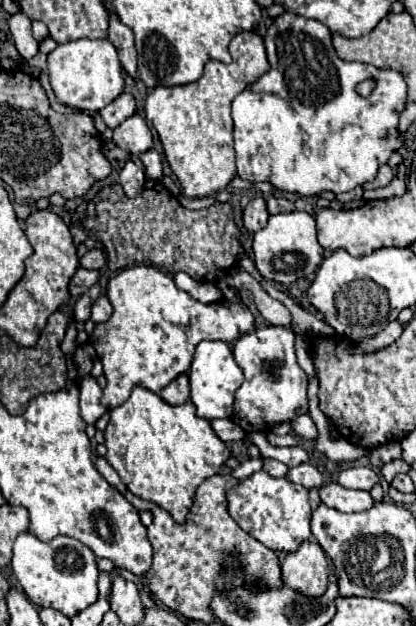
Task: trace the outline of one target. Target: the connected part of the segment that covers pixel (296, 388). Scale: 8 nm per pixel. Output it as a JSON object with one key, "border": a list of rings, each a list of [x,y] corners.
{"border":[[[269,325],[269,327],[257,329],[253,333],[245,333],[241,339],[235,341],[233,355],[235,355],[237,365],[243,369],[245,381],[235,391],[235,409],[233,409],[231,419],[245,433],[269,431],[271,427],[275,427],[279,423],[293,421],[297,415],[307,413],[307,375],[305,375],[305,371],[299,367],[299,363],[295,359],[295,333],[293,333],[293,329]]]}

